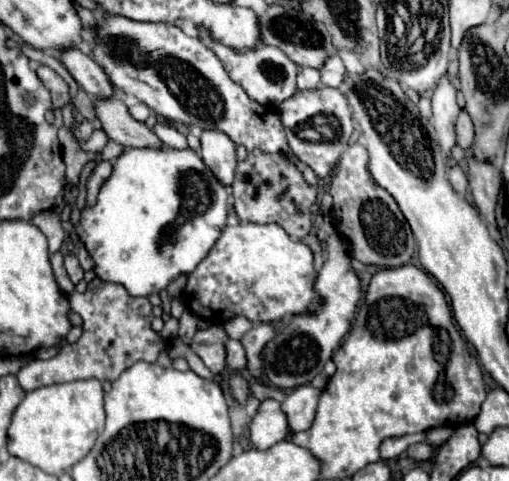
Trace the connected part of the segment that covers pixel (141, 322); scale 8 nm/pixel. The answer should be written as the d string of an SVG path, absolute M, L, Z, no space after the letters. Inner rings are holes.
M93 278L87 286L87 290L83 294L79 292L71 292L69 294L69 304L71 310L77 312L83 318L83 334L75 344L65 344L53 358L49 360L29 360L19 372L17 372L17 380L23 386L25 392L31 392L35 388L47 386L47 384L57 384L57 382L73 382L79 378L97 378L101 382L109 380L115 382L119 378L119 374L129 368L131 364L143 360L143 362L155 362L157 356L167 348L167 342L161 338L159 332L155 332L151 328L151 320L153 320L153 310L147 298L133 298L127 294L127 290L121 284L111 284L111 282L103 282L99 278Z

